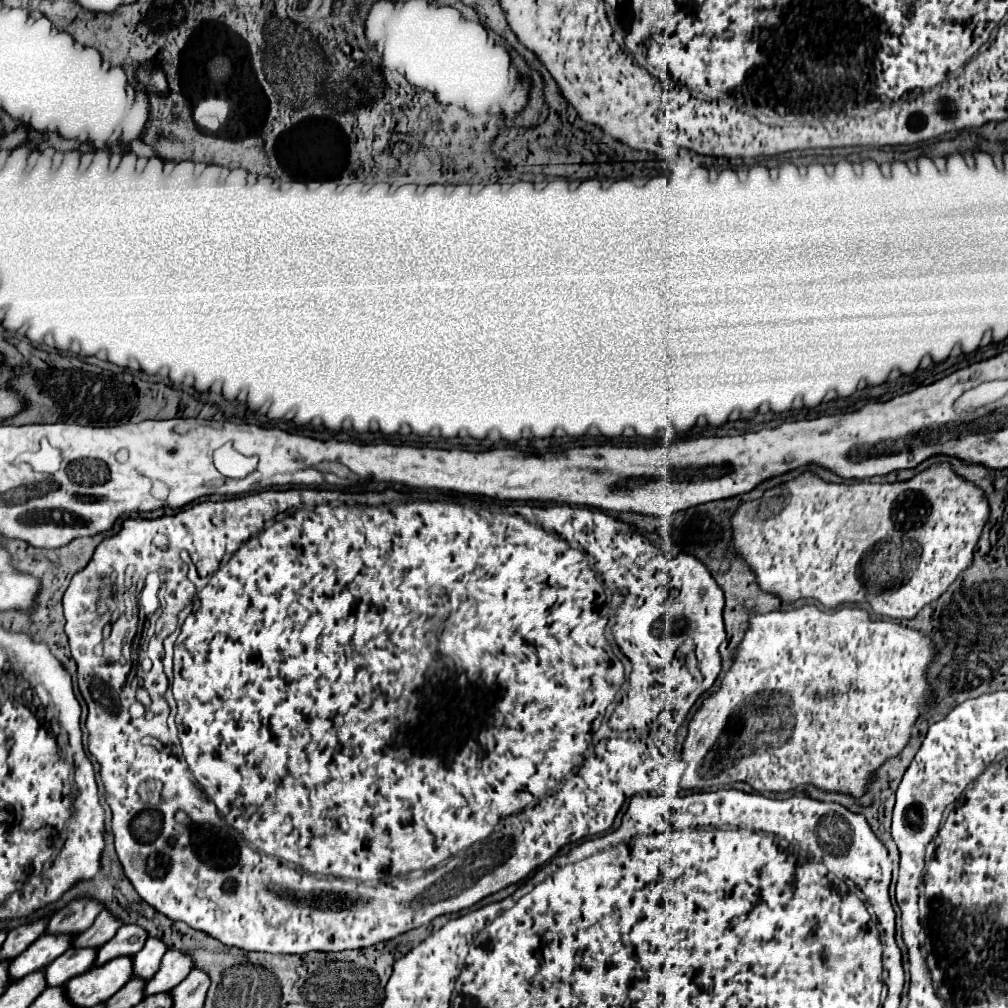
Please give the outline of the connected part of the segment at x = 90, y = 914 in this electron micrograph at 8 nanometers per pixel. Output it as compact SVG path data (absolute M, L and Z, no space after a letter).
M90 898L74 900L48 920L44 934L70 934L70 936L80 934L92 926L94 918L100 912L102 904L98 904L96 900Z

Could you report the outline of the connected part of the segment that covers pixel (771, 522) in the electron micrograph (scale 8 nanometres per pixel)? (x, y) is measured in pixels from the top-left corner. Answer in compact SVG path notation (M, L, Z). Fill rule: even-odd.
M948 464L934 466L902 484L828 484L820 478L812 484L812 480L802 474L788 484L766 490L760 500L746 502L738 508L732 518L732 546L758 574L758 584L782 600L816 598L826 608L834 608L844 600L866 600L874 614L900 620L914 618L970 566L974 546L986 520L988 502L984 492L956 476ZM914 548L920 548L920 558L912 568Z

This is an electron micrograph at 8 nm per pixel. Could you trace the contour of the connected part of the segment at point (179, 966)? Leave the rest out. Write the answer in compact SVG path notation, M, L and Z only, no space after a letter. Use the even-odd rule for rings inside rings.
M166 952L162 956L156 976L152 976L152 980L146 982L144 996L168 992L176 984L180 984L190 970L192 970L192 960L188 960L188 956L184 956L182 952Z

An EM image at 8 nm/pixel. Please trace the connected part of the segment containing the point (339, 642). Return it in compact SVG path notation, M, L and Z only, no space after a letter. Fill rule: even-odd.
M300 488L300 490L286 490L286 492L280 492L280 490L276 490L276 489L269 489L269 490L264 490L264 492L256 492L256 494L248 494L248 496L238 496L238 498L230 498L230 500L218 500L218 502L210 502L210 500L206 500L206 502L198 502L198 504L194 504L194 506L190 506L190 508L186 508L186 510L180 510L180 512L176 512L176 514L174 514L174 516L162 516L162 518L154 518L154 520L146 520L146 518L126 518L126 520L124 520L124 522L122 522L122 528L120 528L120 532L118 532L118 534L114 534L114 536L110 536L110 538L104 538L104 540L102 540L102 542L100 542L100 544L98 544L98 546L96 546L96 552L94 552L94 556L92 556L92 560L90 560L90 562L88 562L88 564L86 564L86 568L82 568L82 570L80 570L80 572L76 572L76 576L74 576L74 578L72 578L72 582L70 582L70 586L68 586L68 588L66 588L66 592L64 592L64 598L62 598L62 602L64 602L64 616L66 616L66 636L68 636L68 642L70 642L70 650L72 650L72 658L74 658L74 660L76 660L76 664L78 664L78 688L80 688L80 692L82 692L82 696L84 696L84 700L86 700L86 704L88 704L88 718L86 718L86 728L88 728L88 732L90 732L90 752L92 752L92 756L94 756L94 758L96 758L96 760L98 760L98 762L100 762L100 774L102 774L102 784L104 784L104 790L106 790L106 802L108 802L108 806L110 806L110 808L112 808L112 834L114 834L114 844L116 844L116 854L118 854L118 858L120 858L120 864L122 864L122 868L124 868L124 874L126 874L126 878L128 878L128 880L130 880L130 882L132 882L132 886L134 886L134 888L136 888L136 892L138 892L138 894L140 894L140 898L142 898L142 900L144 900L144 902L148 902L148 904L150 904L150 906L152 906L152 908L156 908L156 910L158 910L158 912L160 912L160 914L164 914L164 916L168 916L168 918L170 918L170 920L176 920L176 922L186 922L186 924L188 924L188 926L192 926L192 928L196 928L196 930L202 930L202 932L206 932L206 934L210 934L210 936L212 936L212 938L216 938L216 940L220 940L220 942L222 942L222 944L228 944L228 946L236 946L236 948L240 948L240 950L248 950L248 952L272 952L272 954L306 954L306 952L312 952L312 950L318 950L318 952L338 952L338 950L356 950L356 948L368 948L368 946L374 946L374 944L378 944L378 942L386 942L386 940L390 940L390 938L394 938L394 936L400 936L400 934L404 934L404 932L408 932L408 930L412 930L412 928L420 928L420 926L424 926L424 924L428 924L428 922L430 922L430 920L434 920L434 918L436 918L436 916L442 916L442 914L452 914L452 912L458 912L458 910L464 910L464 908L470 908L470 906L474 906L474 904L476 904L476 902L480 902L480 900L482 900L482 898L486 898L486 896L490 896L490 894L494 894L494 892L498 892L498 890L502 890L502 888L506 888L506 886L510 886L510 884L516 884L516 882L520 882L520 880L522 880L522 878L526 878L526 876L528 876L528 874L530 874L530 872L534 872L534 870L536 870L536 868L540 868L540 866L542 866L542 864L546 864L546 862L548 862L548 860L550 860L550 858L552 858L552 856L554 856L554 854L556 854L556 852L558 852L558 850L560 850L560 848L562 848L562 846L566 846L566 844L570 844L570 842L578 842L578 840L580 840L580 838L586 838L586 836L594 836L594 834L600 834L600 832L606 832L606 830L608 830L608 828L610 828L610 826L612 826L612 822L614 822L614 818L616 818L616 814L618 814L618 810L620 810L620 806L622 806L622 804L624 804L624 800L626 800L626 798L632 798L632 796L636 796L636 794L640 794L640 792L650 792L650 790L652 790L652 788L654 788L654 786L656 786L656 784L658 784L658 782L660 782L660 774L662 774L662 772L664 772L664 768L666 768L666 764L668 764L668 762L672 762L672 760L676 760L676 758L680 758L680 750L682 750L682 742L680 742L680 728L682 728L682 724L684 724L684 720L686 720L686 716L688 716L688 712L690 712L690 708L692 708L692 706L694 706L694 702L696 702L696 700L698 700L698 696L700 696L700 694L704 694L704 686L706 686L706 690L708 690L708 688L710 688L710 686L712 686L712 684L714 684L714 680L716 680L716 678L718 678L718 674L720 674L720 670L722 670L722 664L720 664L720 654L718 654L718 648L720 648L720 644L722 644L722 642L724 642L724 624L722 624L722 608L724 608L724 594L722 594L722 592L720 592L720 586L718 586L718 584L716 584L716 580L714 580L714 578L712 578L712 574L710 574L710 572L708 572L708 568L706 568L706 566L704 566L704 564L702 564L702 562L700 562L700 560L698 560L698 558L694 558L694 556L690 556L690 554L684 554L684 552L682 552L682 550L680 550L680 548L678 548L678 546L676 546L676 544L672 544L672 542L670 542L670 540L662 540L662 538L658 538L658 536L654 536L654 534L652 534L652 540L650 540L650 538L648 538L648 536L646 536L646 534L642 534L642 532L638 532L638 528L634 528L634 526L630 526L630 524L626 524L626 522L620 522L620 520L618 520L618 519L615 519L615 518L613 518L613 517L612 517L612 516L610 516L610 515L607 515L607 514L605 514L605 513L604 513L604 512L602 512L602 511L600 511L600 510L588 510L588 508L587 508L587 507L574 507L574 508L572 508L572 506L568 506L568 505L566 505L566 504L553 504L553 505L552 505L552 504L551 504L551 505L544 505L544 506L542 506L542 505L536 505L536 506L533 506L533 505L532 505L532 506L531 506L531 505L527 505L527 504L520 504L520 505L519 505L519 504L518 504L518 503L516 503L516 504L515 504L515 512L514 512L514 510L509 510L509 508L507 508L507 507L506 507L506 506L501 506L501 505L497 505L497 504L494 504L494 503L491 503L491 508L490 508L490 506L489 506L489 504L488 504L488 503L485 503L485 502L483 502L483 503L482 503L482 504L481 504L481 505L480 505L480 507L479 507L479 508L478 508L478 510L476 510L476 508L469 508L469 507L468 507L468 506L463 506L463 504L461 504L461 503L460 503L460 502L459 502L459 501L457 501L457 500L455 500L455 499L447 499L447 500L442 500L442 501L440 501L440 500L436 500L436 501L429 501L429 500L426 500L426 499L416 499L416 500L411 500L411 501L409 501L409 502L398 502L398 504L384 504L384 500L382 500L382 498L384 498L384 496L386 496L386 494L380 494L380 492L378 492L378 494L376 494L376 504L374 504L374 492L372 492L372 494L362 494L362 492L340 492L340 490L308 490L308 488ZM276 514L280 514L280 516L278 516L278 518L284 518L284 520L280 520L280 522L278 522L278 520L276 520L276 522L272 522L272 524L270 524L270 526L266 526L266 528L264 528L264 524L266 524L266 522L268 522L268 520L274 520L274 516L276 516ZM156 534L164 534L164 536L166 536L166 540L168 540L168 550L166 550L166 552L160 552L160 548L158 548L158 546L154 546L154 542L152 542L152 540L154 540L154 536L156 536ZM182 548L186 548L186 550L188 550L188 554L190 554L190 558L192 558L192 562L194 562L194 566L196 566L196 570L198 570L198 576L202 576L202 578L204 578L204 576L208 576L208 574L212 574L212 572L214 572L214 574L212 574L212 578L210 578L210 582L208 582L208 584L206 584L206 588L202 588L202 590L200 590L200 592L198 592L198 594L196 594L196 598L194 598L194 604L190 604L190 602L192 602L192 596L194 596L194 588L192 588L192 592L188 592L188 596L180 596L180 592L176 592L176 580L168 580L168 592L166 592L166 596L164 596L164 598L166 598L166 608L164 608L164 612L162 612L162 616L160 616L160 618L158 618L158 622L156 622L156 632L154 632L154 636L152 636L152 640L150 640L150 642L148 642L148 658L150 658L150 660L152 660L152 668L150 668L150 670L148 670L148 672L146 672L146 678L145 678L145 681L144 681L144 683L143 683L143 684L142 684L142 686L144 686L144 687L145 687L145 689L146 689L146 690L147 690L147 691L148 691L148 694L150 694L150 697L151 697L151 700L152 700L152 703L151 703L151 705L150 705L150 706L149 706L149 707L148 707L148 709L149 709L149 710L150 710L150 711L151 711L151 712L153 712L153 714L154 714L154 720L133 720L133 718L131 718L131 716L130 716L130 714L129 714L129 712L128 712L128 711L124 711L124 708L120 708L120 690L122 690L122 686L124 686L124 682L126 682L126 676L128 676L128 672L130 672L130 668L132 668L132 658L128 658L128 656L130 656L130 646L132 646L132 636L134 636L134 634L136 634L136 604L138 604L138 600L136 600L136 590L138 590L138 584L136 584L136 582L138 582L138 580L140 580L140 578L146 578L146 574L148 574L148 572L150 572L150 570L156 570L156 572L160 572L160 570L162 570L162 566L164 566L164 562L166 562L166 556L168 556L168 558L170 558L170 554L176 554L176 550L182 550ZM226 554L232 554L232 558L230 558L230 560L228 560L228 562L226 562L226 564L224 564L224 566L222 566L222 568L220 568L220 570L216 570L216 568L218 568L218 566L220 566L220 560L222 560L222 558L224 558L224 556L226 556ZM611 595L612 595L612 602L610 602L610 606L612 606L612 608L614 608L614 610L616 610L616 624L614 624L614 642L616 642L616 644L618 644L618 646L620 646L620 650L622 650L622 652L624 652L624 656L626 656L626 658L632 658L632 666L634 666L634 670L632 670L632 686L630 686L630 690L628 690L628 694L626 694L626 696L624 696L624 700L622 700L622 704L620 704L620 706L618 706L618 708L616 708L616 712L614 712L614 716L612 716L612 718L610 718L610 720L608 720L608 726L610 726L610 728L612 728L612 732L614 732L614 736L615 736L615 737L611 737L611 738L608 738L608 739L607 739L607 740L601 740L601 741L598 741L598 742L596 742L596 743L595 743L595 746L594 746L594 748L592 748L592 750L588 750L588 746L590 746L590 744L592 744L592 734L594 734L594 732L596 732L596 730L598 730L598 728L600 728L600 724L602 724L602 718L604 718L604 714L606 714L606 708L608 708L608 704L610 704L610 702L614 702L614 698L616 698L616 694L618 694L618 688L620 688L620 686L622 686L622 684L624 684L624 666L622 666L622 662L620 662L620 660L618 660L618 658L616 658L616 656L614 656L614 652L612 652L612 646L610 646L610 642L608 642L608 640L606 640L606 636L604 636L604 630L606 630L606 624L608 624L608 608L606 608L606 604L607 604L607 603L608 603L608 601L609 601L609 599L610 599L610 596L611 596ZM178 619L179 619L179 622L184 622L184 624L182 624L182 628L180 628L180 627L178 627L178 628L177 628L177 629L176 629L176 622L178 622ZM106 624L110 624L110 626L112 626L112 632L110 632L110 636L108 636L108 638L106 638L106 640L104 640L104 638L102 638L102 628L104 628L104 626L106 626ZM570 716L576 716L576 722L570 722ZM168 728L169 728L169 732L170 732L170 734L171 734L171 744L172 744L172 745L174 745L174 744L176 744L176 743L177 743L177 732L178 732L178 738L180 738L180 744L182 744L182 752L184 752L184 758L186 758L186 762L188 762L188 766L186 766L186 762L182 762L182 760L178 760L178 758L176 758L176 756L174 756L174 760L172 760L172 758L168 758L168 754L164 754L164 752L160 752L160 750L156 750L156 748L152 748L152 746L144 746L144 744L142 744L142 742L140 742L140 740L142 740L142 738L144 738L144 736L152 736L152 738L156 738L156 740L158 740L158 742L160 742L160 744L162 744L162 746L168 746L168 742L170 742L170 736L168 736ZM146 778L156 778L156 780L162 780L162 784L164 784L164 788L162 788L162 802L160 802L160 804L158 804L158 806L148 806L148 804L144 804L144 802L140 802L140 796L138 796L138 786L140 786L140 782L144 782L144 780L146 780Z

